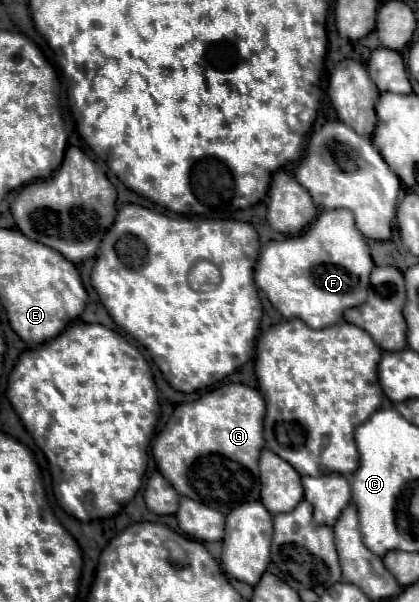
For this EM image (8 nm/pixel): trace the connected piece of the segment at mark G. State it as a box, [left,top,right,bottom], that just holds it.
[153,383,265,515]

